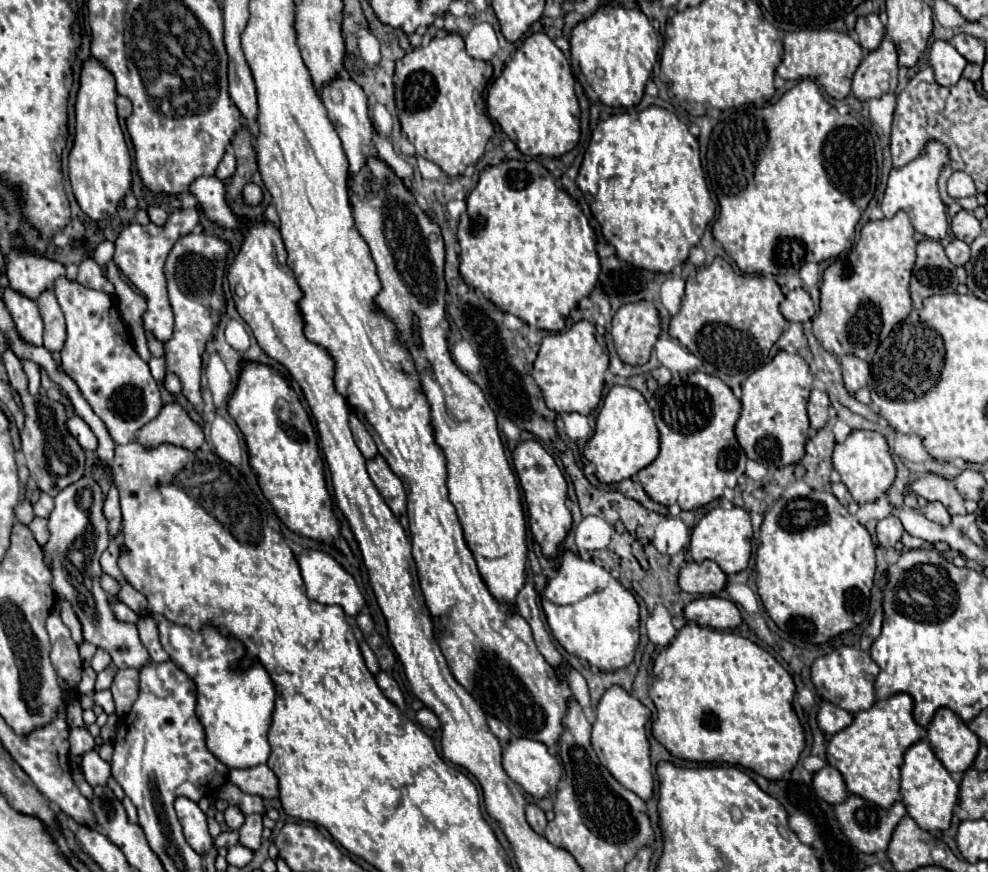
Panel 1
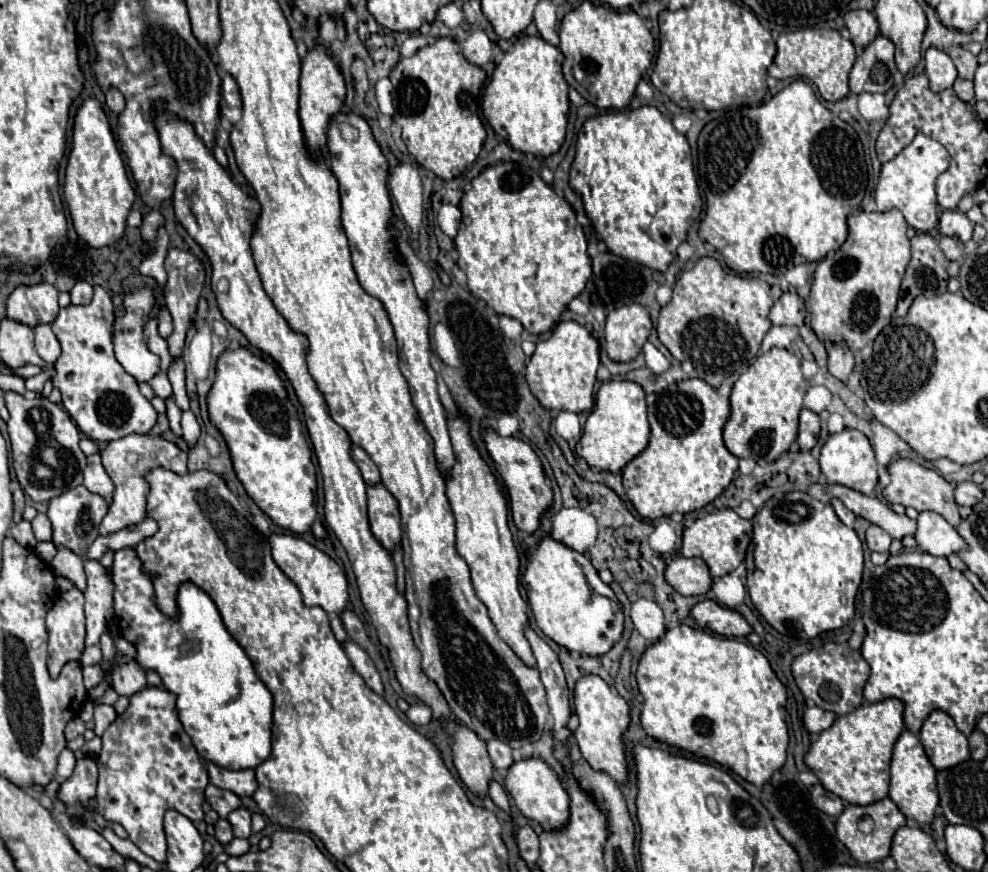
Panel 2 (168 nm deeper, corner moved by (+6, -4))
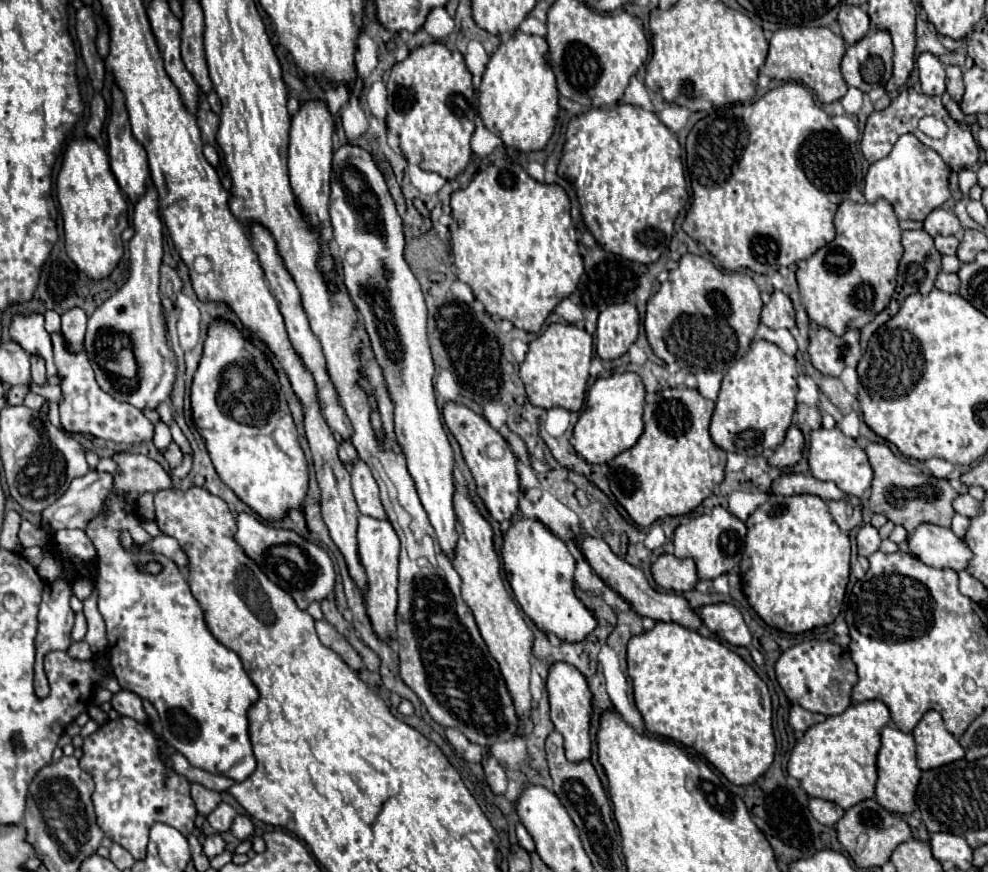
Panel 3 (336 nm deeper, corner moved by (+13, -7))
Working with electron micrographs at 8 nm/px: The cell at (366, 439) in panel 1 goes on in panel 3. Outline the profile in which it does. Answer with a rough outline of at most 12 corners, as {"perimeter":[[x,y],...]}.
{"perimeter":[[361,459],[351,465],[351,485],[363,515],[387,519],[377,481]]}

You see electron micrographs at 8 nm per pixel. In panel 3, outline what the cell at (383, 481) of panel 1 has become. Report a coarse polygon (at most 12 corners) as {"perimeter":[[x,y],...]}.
{"perimeter":[[359,517],[367,615],[395,637],[399,537],[389,521]]}

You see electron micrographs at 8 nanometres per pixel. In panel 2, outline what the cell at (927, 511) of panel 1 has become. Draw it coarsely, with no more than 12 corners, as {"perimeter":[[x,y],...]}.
{"perimeter":[[920,512],[914,540],[932,556],[966,550],[940,514]]}

